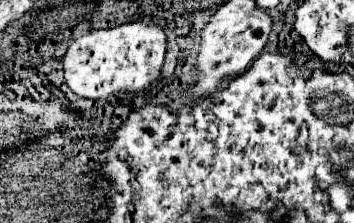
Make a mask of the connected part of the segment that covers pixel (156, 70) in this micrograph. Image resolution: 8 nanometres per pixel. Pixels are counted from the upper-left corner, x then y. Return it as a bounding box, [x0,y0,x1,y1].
[63,23,167,99]

